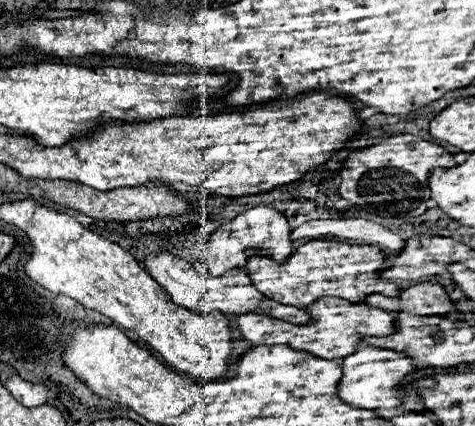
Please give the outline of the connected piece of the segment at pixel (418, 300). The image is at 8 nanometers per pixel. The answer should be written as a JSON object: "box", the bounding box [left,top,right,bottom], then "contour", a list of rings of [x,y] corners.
{"box":[364,282,454,316],"contour":[[[420,282],[412,284],[410,288],[400,292],[400,298],[386,298],[382,294],[370,294],[364,300],[370,306],[390,310],[390,312],[408,312],[408,314],[422,314],[422,316],[446,316],[454,310],[446,290],[440,284]]]}

